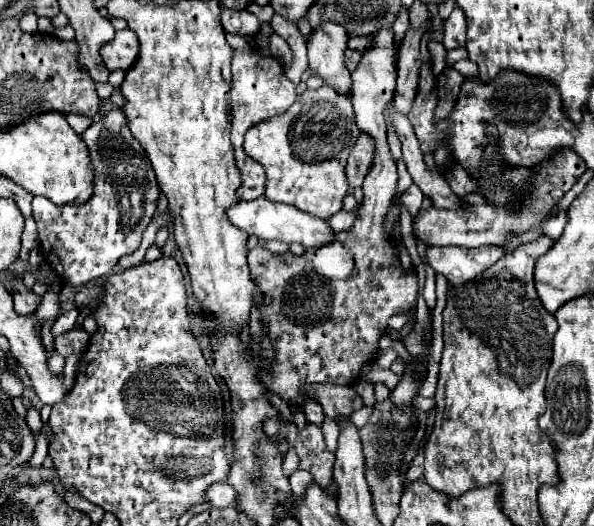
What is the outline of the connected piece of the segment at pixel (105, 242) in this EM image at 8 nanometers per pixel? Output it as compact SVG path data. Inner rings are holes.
M111 109L103 119L97 119L83 135L81 139L87 143L91 153L91 163L95 169L95 195L79 207L73 205L53 205L45 197L33 199L33 219L37 223L39 231L39 243L41 253L51 267L55 267L57 275L67 281L69 285L85 285L97 277L105 277L113 273L117 261L125 255L131 255L141 245L141 235L145 227L149 225L155 209L157 209L157 197L159 197L159 185L155 179L155 171L139 145L139 141L131 135L125 115L121 109Z

